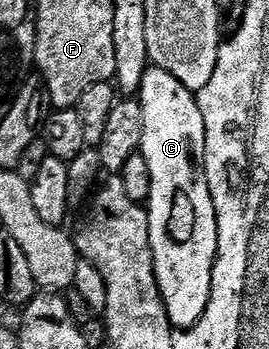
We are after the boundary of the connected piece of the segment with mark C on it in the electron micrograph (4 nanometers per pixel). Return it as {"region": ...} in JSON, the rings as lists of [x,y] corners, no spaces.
{"region":[[[150,65],[143,76],[139,101],[143,108],[143,140],[139,152],[147,160],[147,172],[151,172],[151,192],[147,209],[155,280],[159,284],[169,323],[177,330],[190,330],[192,326],[199,324],[203,312],[207,312],[207,304],[211,300],[213,269],[217,259],[217,217],[215,204],[211,200],[211,188],[205,175],[203,112],[199,112],[194,91],[179,84],[179,80],[171,76],[171,72],[154,65]]]}

